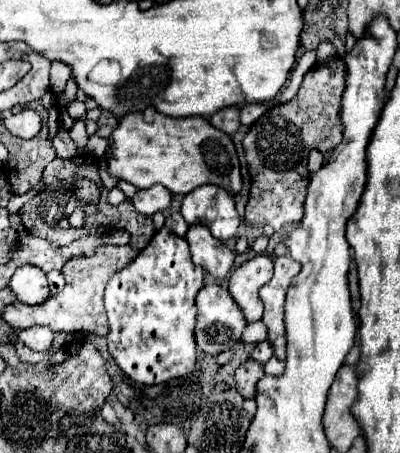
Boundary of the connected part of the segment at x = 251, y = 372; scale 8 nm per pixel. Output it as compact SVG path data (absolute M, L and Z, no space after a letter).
M248 359L236 369L236 385L238 385L238 391L244 395L244 399L256 397L256 383L262 377L264 377L264 365L254 359Z

